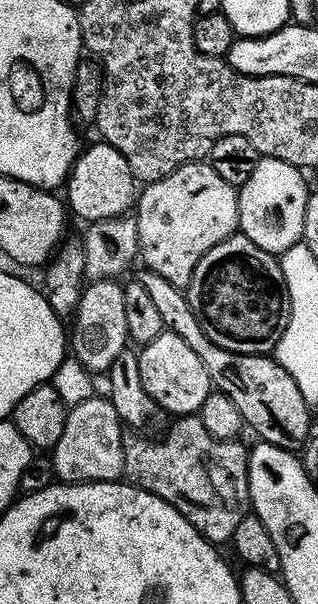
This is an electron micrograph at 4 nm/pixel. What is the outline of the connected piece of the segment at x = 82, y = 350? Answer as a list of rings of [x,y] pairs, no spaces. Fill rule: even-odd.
[[[95,279],[86,282],[85,292],[79,297],[77,310],[71,316],[73,332],[67,335],[72,358],[78,359],[87,370],[107,373],[111,361],[127,349],[130,342],[127,321],[123,317],[123,286],[117,279]]]

